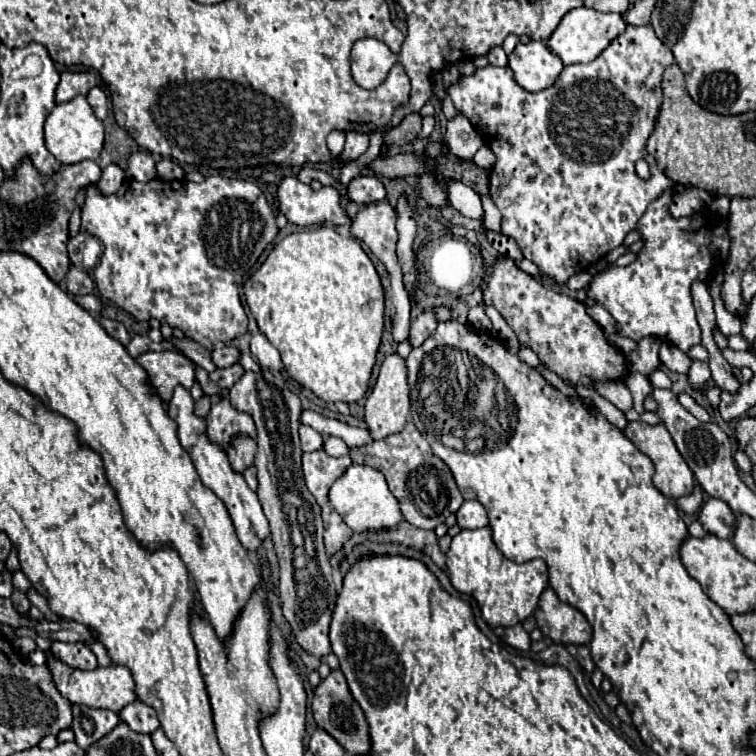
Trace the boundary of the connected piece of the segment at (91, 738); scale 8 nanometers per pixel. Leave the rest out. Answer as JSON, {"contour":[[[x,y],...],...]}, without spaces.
{"contour":[[[74,704],[72,706],[72,730],[76,736],[76,744],[86,750],[92,746],[96,740],[106,736],[118,722],[118,714],[110,710],[96,710],[88,708],[84,704]]]}

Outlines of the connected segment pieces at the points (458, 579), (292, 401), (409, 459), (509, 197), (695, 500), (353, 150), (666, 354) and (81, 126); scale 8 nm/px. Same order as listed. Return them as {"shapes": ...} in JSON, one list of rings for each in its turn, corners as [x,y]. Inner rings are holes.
{"shapes":[[[[492,528],[478,530],[462,530],[452,538],[450,550],[446,552],[446,566],[452,586],[472,596],[482,612],[482,618],[490,626],[514,626],[526,620],[536,604],[544,588],[548,586],[548,570],[544,560],[536,558],[524,564],[508,560],[492,540]]],[[[260,370],[260,372],[244,372],[244,376],[230,388],[230,404],[238,410],[238,412],[246,412],[252,416],[254,424],[256,424],[256,442],[258,442],[258,452],[256,452],[256,458],[254,458],[254,464],[256,464],[256,470],[258,470],[258,500],[264,508],[264,514],[270,522],[270,534],[272,534],[272,540],[274,540],[274,546],[276,546],[276,554],[278,554],[278,562],[280,562],[280,600],[282,600],[282,612],[284,612],[284,618],[288,620],[288,624],[292,626],[292,634],[298,642],[298,646],[312,654],[312,656],[318,656],[318,658],[326,658],[330,654],[330,640],[328,640],[328,628],[330,628],[330,618],[332,618],[332,610],[334,610],[334,604],[336,604],[336,588],[334,588],[334,582],[332,582],[332,570],[330,570],[330,558],[324,550],[324,538],[322,538],[322,518],[320,518],[320,506],[316,504],[314,496],[308,492],[306,488],[306,482],[304,482],[304,474],[302,474],[302,448],[300,448],[300,438],[298,438],[298,426],[300,426],[300,412],[302,412],[302,406],[300,406],[300,398],[296,394],[292,394],[286,386],[284,386],[284,380],[276,378],[270,370]]],[[[408,422],[402,432],[392,434],[384,440],[350,448],[350,458],[358,464],[368,464],[384,474],[388,488],[398,500],[404,518],[416,528],[434,530],[464,502],[450,468],[438,456],[434,456],[430,444],[416,430],[414,422]]],[[[626,24],[626,30],[596,60],[566,66],[556,84],[546,90],[528,92],[516,84],[508,66],[496,68],[492,64],[470,76],[460,74],[458,82],[450,84],[448,96],[456,112],[470,120],[496,156],[490,172],[490,196],[502,214],[502,232],[512,236],[524,258],[532,260],[540,274],[552,278],[554,284],[566,284],[570,276],[604,260],[636,228],[648,204],[674,188],[674,182],[656,168],[654,158],[646,152],[646,140],[656,126],[662,104],[662,74],[670,64],[674,64],[674,56],[656,38],[650,24]],[[640,158],[650,166],[648,180],[638,178],[634,170]]],[[[696,486],[692,494],[678,498],[678,500],[676,500],[676,504],[678,504],[678,508],[680,508],[680,510],[684,510],[686,514],[696,514],[696,512],[698,512],[698,508],[700,508],[700,504],[702,504],[702,488],[700,488],[700,486]]],[[[348,132],[346,134],[346,144],[344,150],[340,152],[338,160],[340,164],[348,164],[352,160],[356,160],[360,154],[364,154],[368,148],[368,134],[362,132]]],[[[664,342],[660,348],[660,360],[668,370],[678,372],[678,374],[688,374],[688,368],[692,366],[692,358],[668,342]]],[[[76,96],[70,102],[56,104],[44,126],[44,140],[50,154],[62,164],[76,164],[86,158],[96,160],[104,144],[104,124],[94,116],[86,96]]]]}

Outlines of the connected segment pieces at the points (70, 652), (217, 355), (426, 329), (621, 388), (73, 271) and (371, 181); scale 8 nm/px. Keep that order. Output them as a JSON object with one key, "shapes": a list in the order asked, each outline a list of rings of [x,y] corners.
{"shapes":[[[[52,642],[50,652],[68,664],[70,668],[78,670],[94,670],[98,666],[94,652],[84,644],[84,642]]],[[[222,346],[218,350],[212,350],[212,362],[216,364],[216,368],[228,368],[232,364],[238,362],[240,352],[234,346]]],[[[424,310],[420,316],[416,316],[416,320],[410,324],[410,342],[412,346],[420,346],[428,336],[432,336],[432,332],[436,330],[438,318],[432,310]]],[[[598,382],[596,390],[600,392],[600,396],[610,400],[622,412],[626,412],[626,410],[630,410],[634,406],[632,394],[630,394],[630,390],[626,388],[624,382]]],[[[70,264],[70,268],[68,268],[62,284],[64,284],[64,288],[66,288],[72,296],[84,296],[84,294],[94,292],[94,282],[92,282],[92,278],[88,276],[88,272],[84,272],[84,270],[80,270],[80,268],[72,266],[72,264]]],[[[356,176],[346,188],[348,198],[356,204],[372,204],[386,198],[386,190],[376,176]]]]}

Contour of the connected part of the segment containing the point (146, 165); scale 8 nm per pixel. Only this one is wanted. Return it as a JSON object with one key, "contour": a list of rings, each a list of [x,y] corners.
{"contour":[[[136,152],[128,158],[128,168],[126,168],[126,176],[138,180],[138,182],[148,182],[156,178],[156,166],[154,160],[150,158],[150,154],[146,152]]]}

